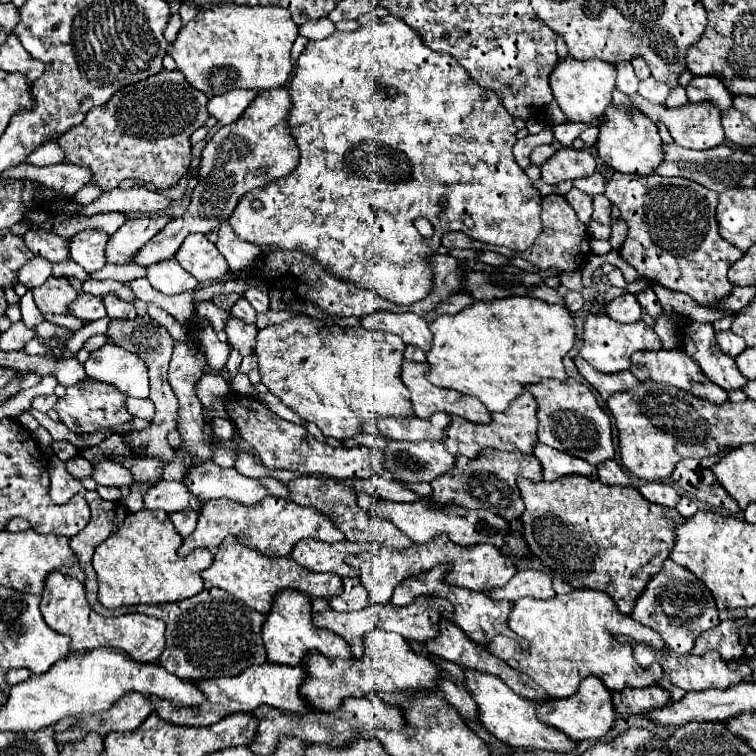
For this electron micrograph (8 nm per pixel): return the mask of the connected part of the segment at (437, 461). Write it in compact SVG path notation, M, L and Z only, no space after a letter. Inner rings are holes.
M388 442L384 448L386 478L404 482L432 482L454 470L456 458L442 442Z

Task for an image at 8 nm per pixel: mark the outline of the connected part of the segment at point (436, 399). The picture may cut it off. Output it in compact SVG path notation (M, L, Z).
M404 362L402 366L402 382L410 390L414 414L420 418L430 418L436 412L448 412L450 416L460 416L478 424L492 422L492 414L488 408L472 396L464 396L456 390L432 386L426 378L430 366L420 362Z

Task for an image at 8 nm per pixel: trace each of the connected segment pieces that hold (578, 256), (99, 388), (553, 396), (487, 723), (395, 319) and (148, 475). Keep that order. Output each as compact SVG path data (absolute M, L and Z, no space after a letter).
M560 194L542 196L542 224L544 224L544 230L536 238L536 242L528 250L518 252L514 256L520 256L532 262L540 270L548 270L548 268L558 268L560 272L580 270L586 258L590 256L590 236L586 232L586 226L576 218L572 206L566 202L564 196Z
M88 380L82 382L80 386L72 386L66 388L66 396L60 398L54 406L54 410L58 412L60 420L78 435L85 435L88 432L96 432L100 428L110 428L110 426L120 426L128 420L132 420L132 416L124 410L124 394L120 394L120 390L116 390L114 386L108 386L104 382L96 382L96 380Z
M568 378L564 382L560 380L542 380L542 382L536 382L536 384L530 384L526 388L538 402L538 440L548 444L550 448L556 448L560 452L566 452L566 454L572 454L576 458L582 458L586 460L588 464L592 466L598 466L606 460L612 460L614 458L614 446L612 446L612 436L610 436L610 416L602 410L602 406L598 404L596 396L588 390L588 386Z
M468 670L466 686L468 690L472 690L472 696L476 696L476 702L480 702L482 726L504 744L522 750L548 750L548 752L562 752L562 754L568 754L576 748L576 742L570 740L566 734L560 734L560 730L552 730L550 726L544 726L536 718L536 704L514 694L500 678L492 674Z
M386 310L372 312L362 318L362 326L368 330L380 330L380 332L392 332L402 338L406 344L420 346L424 352L432 348L432 332L428 330L428 324L422 318L416 318L416 314L392 314Z
M132 458L132 460L126 460L126 462L122 462L122 466L126 466L132 474L134 474L134 478L136 478L136 482L140 482L140 480L148 480L148 482L152 482L152 480L156 480L158 476L160 476L160 472L162 472L162 462L160 460L152 460L152 458Z

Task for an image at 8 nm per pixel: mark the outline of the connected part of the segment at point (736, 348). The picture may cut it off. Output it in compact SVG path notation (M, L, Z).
M730 330L718 332L718 334L716 334L716 340L718 340L718 344L720 344L722 352L724 352L724 354L728 354L730 358L736 358L736 356L738 356L740 352L744 352L744 348L746 348L744 340L742 340L740 336L732 334Z

